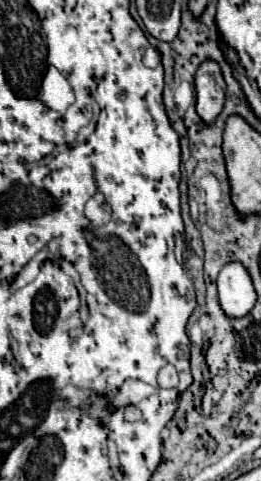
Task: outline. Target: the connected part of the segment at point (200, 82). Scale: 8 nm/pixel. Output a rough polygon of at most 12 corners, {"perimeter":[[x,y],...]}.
{"perimeter":[[212,59],[196,71],[196,111],[212,123],[224,107],[226,83]]}

